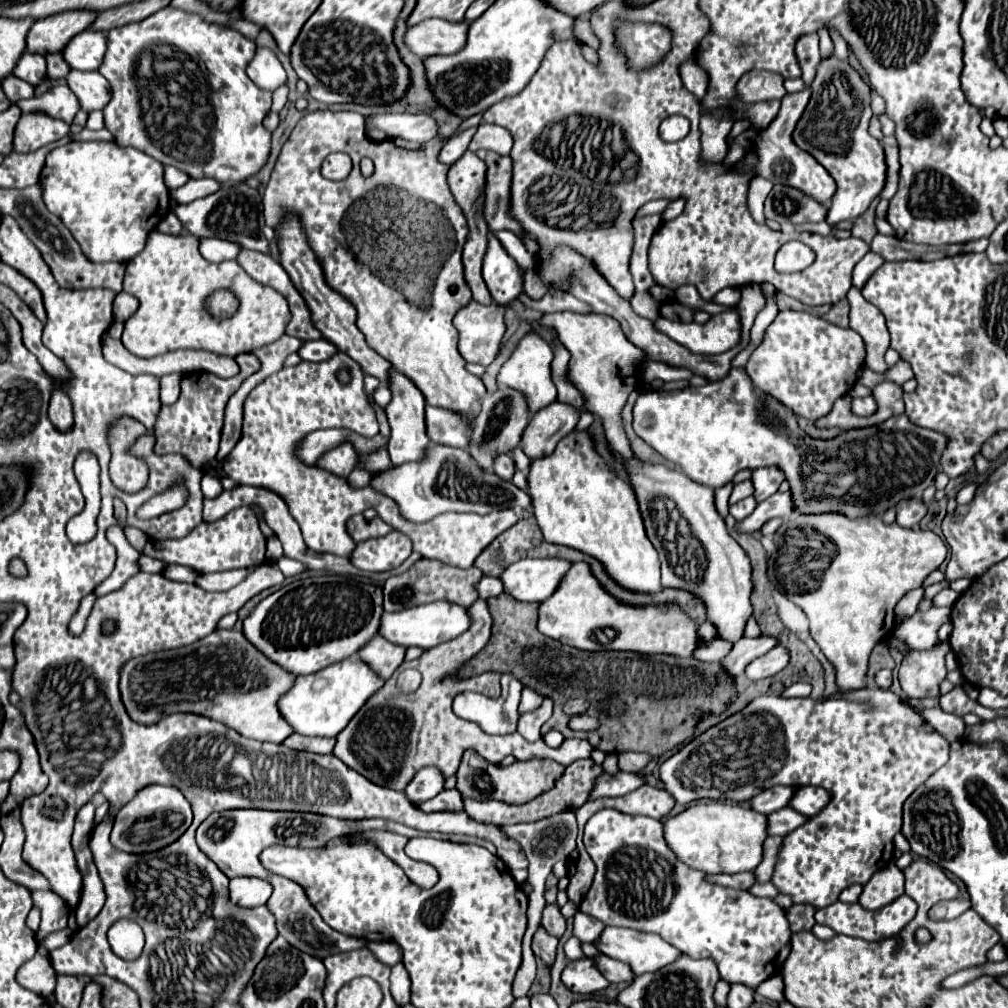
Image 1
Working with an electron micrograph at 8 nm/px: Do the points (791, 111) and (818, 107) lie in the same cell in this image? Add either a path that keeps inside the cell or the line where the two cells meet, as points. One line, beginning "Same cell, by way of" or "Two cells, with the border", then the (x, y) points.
Two cells, with the border (809, 87), (811, 90), (810, 101), (803, 116), (797, 123), (793, 139), (803, 151), (813, 155), (827, 169), (829, 175), (835, 180), (836, 185)

